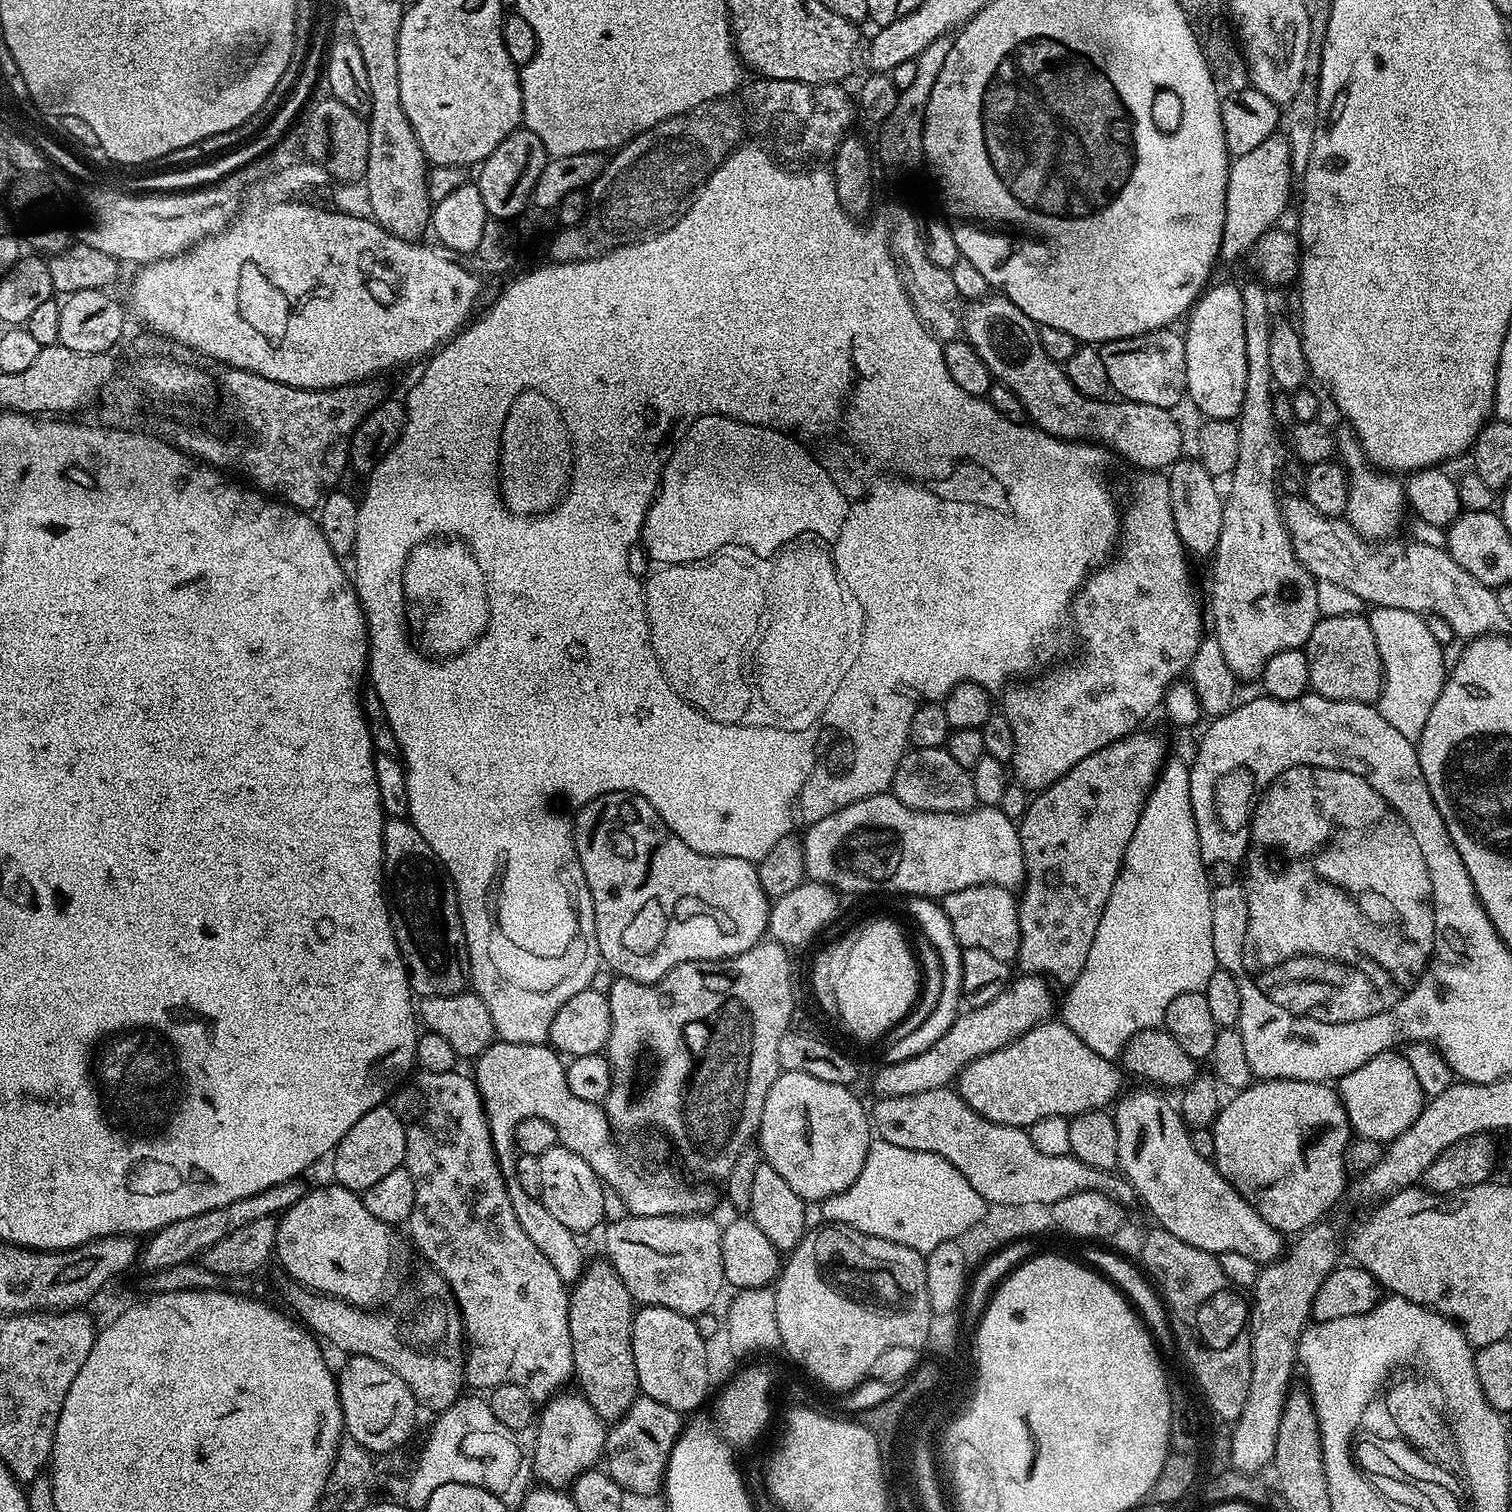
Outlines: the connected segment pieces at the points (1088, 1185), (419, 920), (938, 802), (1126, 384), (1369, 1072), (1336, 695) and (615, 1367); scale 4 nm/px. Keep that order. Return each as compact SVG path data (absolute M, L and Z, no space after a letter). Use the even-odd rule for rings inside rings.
M951 1087L926 1090L922 1094L885 1096L875 1102L877 1104L870 1108L870 1120L879 1139L894 1146L902 1146L906 1150L929 1152L946 1158L946 1162L950 1162L952 1167L959 1170L966 1178L966 1182L970 1182L970 1186L974 1186L974 1190L978 1190L978 1194L989 1205L1042 1202L1050 1206L1075 1192L1104 1192L1121 1206L1128 1206L1128 1203L1134 1200L1132 1185L1123 1175L1100 1172L1096 1168L1086 1166L1086 1162L1074 1158L1071 1154L1066 1156L1042 1154L1034 1147L1034 1142L1030 1142L1025 1129L986 1119L960 1097L959 1091Z
M407 818L384 821L384 887L392 933L408 967L413 993L423 998L465 991L470 984L468 943L452 879L430 850L430 842Z
M947 747L905 751L896 768L890 792L907 808L917 808L920 812L966 812L976 804L971 771L958 766L958 762L950 758Z
M1168 326L1155 328L1153 332L1105 340L1099 345L1102 362L1106 366L1106 378L1111 391L1117 392L1117 397L1169 410L1175 409L1175 404L1179 405L1185 399L1188 387L1186 346L1183 335L1172 330Z
M1393 1050L1383 1052L1370 1062L1350 1070L1338 1081L1338 1095L1348 1115L1348 1124L1361 1140L1391 1142L1401 1136L1424 1109L1426 1095L1414 1069L1404 1054Z
M1367 615L1323 617L1314 626L1306 651L1310 670L1308 682L1315 695L1359 704L1375 705L1379 701L1380 689L1384 686L1384 667Z
M599 1258L587 1265L584 1273L575 1284L571 1285L568 1298L568 1321L570 1322L570 1342L572 1343L572 1366L575 1379L580 1379L582 1394L597 1414L605 1422L615 1422L623 1418L626 1410L641 1395L638 1382L638 1370L634 1366L634 1350L632 1349L632 1318L634 1301L630 1290L626 1290L626 1282L614 1270L607 1259Z

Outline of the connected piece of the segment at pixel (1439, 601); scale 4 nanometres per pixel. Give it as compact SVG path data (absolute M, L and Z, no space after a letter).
M1285 495L1282 500L1282 511L1284 514L1284 524L1288 527L1292 538L1292 545L1296 551L1296 559L1302 562L1302 566L1308 571L1311 576L1316 577L1317 580L1325 580L1326 582L1338 582L1338 586L1346 586L1346 590L1350 590L1354 594L1358 594L1358 598L1362 598L1365 605L1368 606L1394 606L1398 610L1410 610L1411 612L1418 612L1421 614L1431 614L1433 617L1440 617L1448 623L1450 630L1456 638L1462 638L1465 641L1474 640L1477 636L1491 636L1493 634L1507 633L1510 628L1510 622L1506 618L1506 614L1502 614L1502 606L1498 606L1498 598L1493 589L1488 588L1482 582L1478 582L1478 578L1474 578L1474 574L1470 574L1466 570L1462 570L1462 566L1458 566L1458 562L1454 562L1454 558L1443 548L1435 548L1420 544L1418 541L1405 538L1405 540L1396 540L1397 538L1388 538L1375 548L1375 543L1369 542L1364 536L1359 534L1351 524L1344 518L1337 518L1335 516L1327 516L1322 514L1306 499L1303 495Z

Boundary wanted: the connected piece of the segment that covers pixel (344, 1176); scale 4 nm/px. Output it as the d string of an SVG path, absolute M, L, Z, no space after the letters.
M381 1106L362 1114L350 1130L346 1130L346 1138L331 1153L332 1172L335 1183L348 1188L357 1194L363 1194L367 1188L374 1186L390 1170L401 1167L406 1154L406 1130L395 1107Z

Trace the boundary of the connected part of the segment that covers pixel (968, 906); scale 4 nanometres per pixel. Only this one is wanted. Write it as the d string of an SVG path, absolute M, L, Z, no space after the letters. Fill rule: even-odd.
M979 884L952 892L943 897L942 903L961 948L986 950L994 954L994 958L1015 961L1020 945L1018 900L1009 889L999 888L996 884Z

